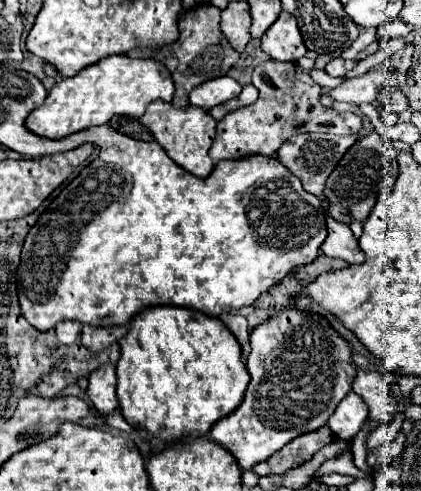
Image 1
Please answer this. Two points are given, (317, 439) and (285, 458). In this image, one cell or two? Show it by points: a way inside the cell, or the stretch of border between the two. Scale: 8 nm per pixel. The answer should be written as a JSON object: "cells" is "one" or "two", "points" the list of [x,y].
{"cells":"one","points":[[289,458]]}

